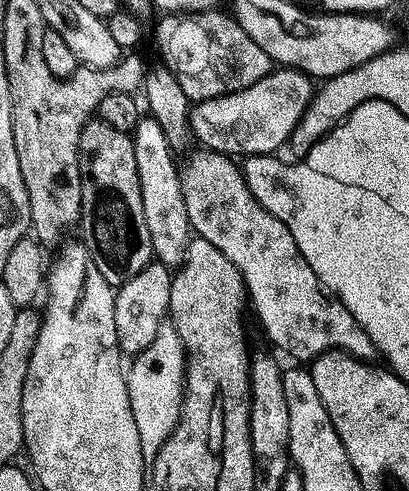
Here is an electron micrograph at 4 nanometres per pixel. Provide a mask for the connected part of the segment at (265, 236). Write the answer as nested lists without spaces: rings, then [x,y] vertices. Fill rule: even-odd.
[[[200,151],[197,157],[189,156],[187,158],[188,166],[183,166],[180,174],[180,182],[182,183],[182,195],[186,199],[186,211],[190,215],[190,223],[192,224],[192,232],[199,240],[203,241],[205,246],[212,245],[217,254],[226,259],[230,259],[230,263],[234,263],[234,267],[238,267],[238,271],[246,279],[246,288],[250,298],[250,305],[256,308],[256,317],[260,320],[260,325],[264,328],[264,333],[281,349],[284,353],[289,353],[296,363],[311,363],[316,361],[322,355],[333,351],[343,351],[356,357],[360,361],[369,363],[377,360],[376,345],[370,339],[370,335],[366,335],[364,328],[358,323],[358,319],[354,319],[354,315],[350,315],[348,308],[340,301],[333,300],[331,296],[322,288],[318,275],[314,275],[314,267],[310,267],[310,263],[306,263],[306,259],[302,255],[302,251],[298,251],[298,243],[294,243],[294,235],[290,235],[290,231],[278,219],[274,219],[274,215],[270,215],[270,211],[266,211],[258,203],[258,199],[254,199],[254,195],[250,191],[250,187],[246,183],[241,166],[237,164],[233,158],[225,157],[222,153],[213,153],[211,151]]]

